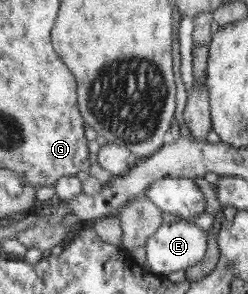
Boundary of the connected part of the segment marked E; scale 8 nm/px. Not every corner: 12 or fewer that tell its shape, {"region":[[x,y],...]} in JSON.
{"region":[[184,220],[163,223],[144,246],[163,277],[204,260],[209,235]]}

